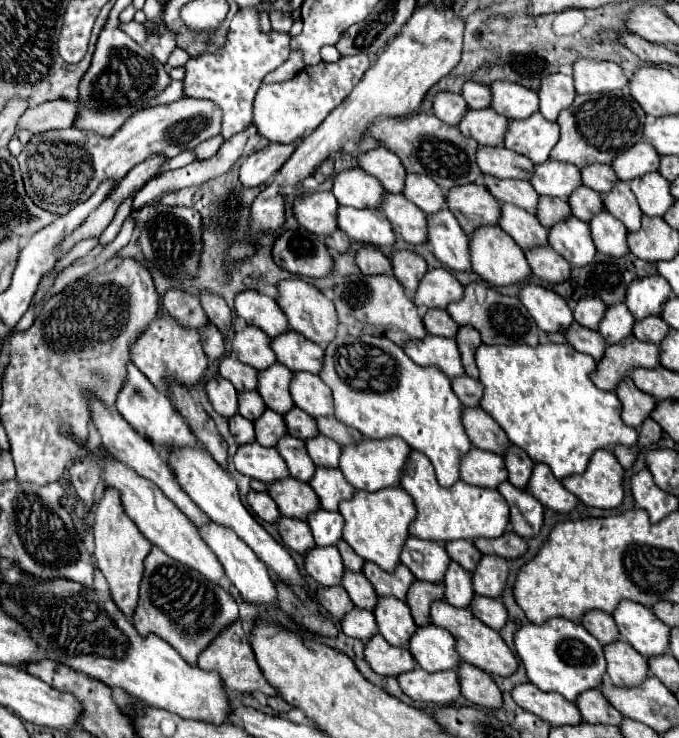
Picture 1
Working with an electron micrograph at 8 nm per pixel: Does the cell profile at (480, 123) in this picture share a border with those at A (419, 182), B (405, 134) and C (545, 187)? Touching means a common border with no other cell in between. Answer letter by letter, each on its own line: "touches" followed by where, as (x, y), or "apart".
A: apart
B: touches (468, 137)
C: apart

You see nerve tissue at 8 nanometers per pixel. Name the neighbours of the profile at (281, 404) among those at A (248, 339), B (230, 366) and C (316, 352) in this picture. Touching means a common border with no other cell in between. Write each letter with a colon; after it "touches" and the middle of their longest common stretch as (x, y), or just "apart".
A: touches (268, 367)
B: touches (258, 380)
C: touches (286, 366)

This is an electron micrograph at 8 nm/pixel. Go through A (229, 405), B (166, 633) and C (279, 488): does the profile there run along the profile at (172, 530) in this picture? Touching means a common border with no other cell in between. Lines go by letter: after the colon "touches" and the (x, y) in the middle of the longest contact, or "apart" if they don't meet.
A: apart
B: touches (185, 565)
C: apart

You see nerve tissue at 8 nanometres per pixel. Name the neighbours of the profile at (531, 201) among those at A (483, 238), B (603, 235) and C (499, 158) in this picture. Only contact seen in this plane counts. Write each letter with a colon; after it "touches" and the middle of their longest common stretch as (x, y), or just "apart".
A: apart
B: apart
C: touches (505, 179)

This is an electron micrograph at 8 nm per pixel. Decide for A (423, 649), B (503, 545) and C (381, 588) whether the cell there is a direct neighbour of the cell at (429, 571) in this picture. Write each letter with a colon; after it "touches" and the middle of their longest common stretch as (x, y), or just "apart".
A: apart
B: apart
C: touches (409, 569)

